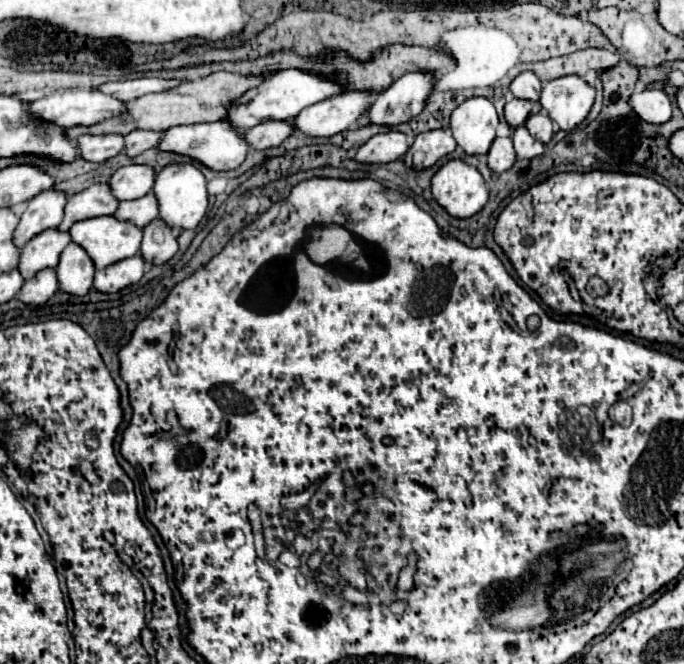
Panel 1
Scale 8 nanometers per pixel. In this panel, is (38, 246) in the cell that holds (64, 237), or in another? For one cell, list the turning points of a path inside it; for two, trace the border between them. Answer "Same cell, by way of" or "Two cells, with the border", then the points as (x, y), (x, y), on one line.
Same cell, by way of (41, 251)

